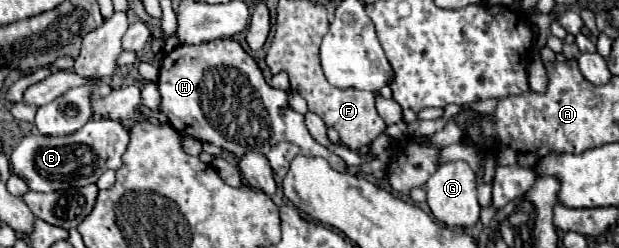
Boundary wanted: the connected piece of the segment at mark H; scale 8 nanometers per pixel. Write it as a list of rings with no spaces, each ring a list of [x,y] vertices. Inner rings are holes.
[[[219,38],[211,40],[207,44],[179,44],[171,52],[167,52],[159,66],[159,78],[157,78],[161,104],[155,112],[169,118],[169,124],[185,138],[195,138],[201,142],[211,142],[223,150],[233,152],[237,158],[245,156],[247,152],[259,152],[263,154],[273,172],[277,176],[285,176],[289,170],[289,162],[293,156],[323,156],[335,170],[347,170],[347,164],[337,154],[329,152],[321,144],[317,144],[303,122],[303,116],[293,112],[287,106],[287,92],[273,88],[267,78],[263,76],[257,62],[249,56],[243,46],[233,38]]]

